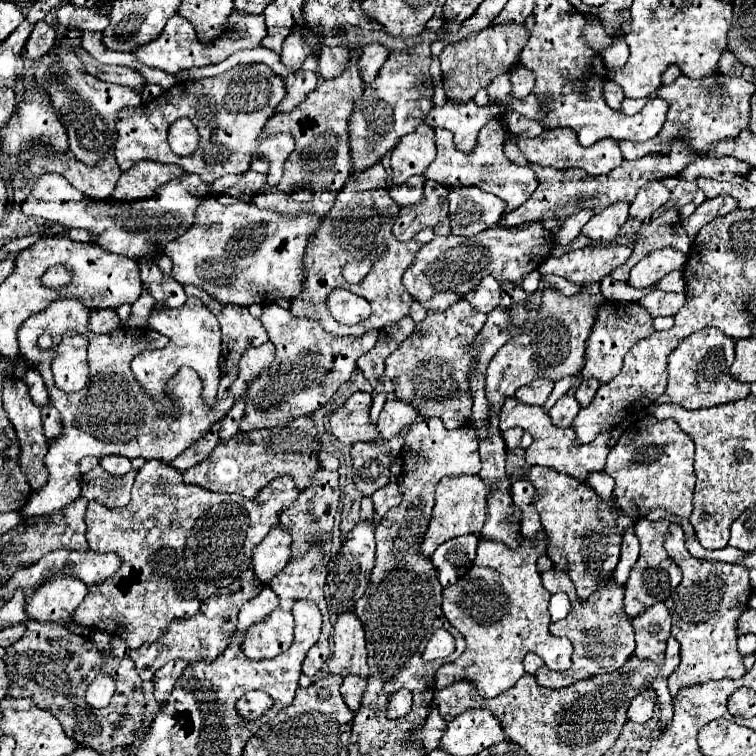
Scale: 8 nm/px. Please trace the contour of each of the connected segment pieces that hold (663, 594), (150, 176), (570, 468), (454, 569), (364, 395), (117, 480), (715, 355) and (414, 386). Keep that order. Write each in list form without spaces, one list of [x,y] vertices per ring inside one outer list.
[[[640,518],[634,524],[636,536],[640,540],[640,558],[636,562],[636,566],[630,572],[630,578],[626,582],[626,594],[624,594],[624,612],[630,618],[640,616],[646,608],[654,606],[656,602],[664,602],[674,588],[680,584],[682,572],[676,566],[676,562],[668,556],[668,552],[664,550],[664,534],[668,530],[668,520],[658,520],[658,522],[650,522],[646,518]]]
[[[142,160],[140,164],[134,164],[130,170],[122,172],[110,198],[116,202],[146,200],[152,198],[162,184],[176,180],[182,174],[184,170],[180,166]]]
[[[508,396],[500,408],[498,414],[500,420],[500,430],[508,430],[512,426],[520,426],[522,430],[528,430],[534,438],[534,442],[530,444],[530,448],[526,450],[526,462],[528,464],[536,464],[536,466],[546,466],[546,468],[556,468],[562,474],[568,474],[572,478],[578,478],[584,482],[584,476],[588,476],[588,472],[600,472],[604,468],[604,460],[608,456],[608,436],[612,430],[600,434],[594,442],[578,446],[574,444],[574,430],[572,428],[556,428],[550,422],[550,416],[540,408],[540,406],[530,406],[530,404],[522,404],[518,402],[514,396]]]
[[[474,534],[452,538],[440,544],[440,548],[436,548],[430,560],[444,588],[456,584],[456,580],[472,568],[476,558],[476,548],[478,548],[478,538]]]
[[[354,392],[332,416],[330,430],[338,442],[352,446],[354,442],[382,442],[382,436],[370,422],[372,396],[368,392]]]
[[[96,466],[82,476],[82,496],[86,500],[96,500],[110,510],[124,508],[124,504],[130,502],[130,488],[136,480],[136,474],[136,470],[130,470],[124,476],[112,476],[104,472],[104,468]]]
[[[704,328],[684,338],[682,344],[668,356],[668,388],[654,404],[680,404],[686,410],[700,410],[718,404],[742,400],[750,394],[750,384],[732,380],[730,364],[734,360],[734,340],[718,328]]]
[[[466,300],[456,302],[448,312],[428,312],[426,320],[416,324],[414,332],[386,358],[386,376],[394,382],[394,396],[410,406],[424,418],[436,416],[444,422],[446,428],[470,428],[470,412],[472,412],[472,392],[470,392],[470,374],[474,372],[474,338],[482,330],[486,322],[486,314],[474,310]]]

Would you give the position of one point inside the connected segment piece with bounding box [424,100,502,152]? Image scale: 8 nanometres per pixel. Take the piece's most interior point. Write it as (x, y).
(464, 119)

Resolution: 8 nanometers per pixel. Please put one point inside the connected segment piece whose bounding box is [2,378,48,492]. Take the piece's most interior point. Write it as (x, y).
(25, 417)

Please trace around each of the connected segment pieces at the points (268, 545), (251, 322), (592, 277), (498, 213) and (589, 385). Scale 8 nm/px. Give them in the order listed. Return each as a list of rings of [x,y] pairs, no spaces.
[[[276,524],[264,542],[254,548],[254,572],[264,584],[268,584],[268,580],[272,580],[288,564],[290,542],[290,532],[282,530],[282,526]]]
[[[184,286],[186,294],[192,296],[192,298],[198,298],[218,320],[220,320],[220,326],[222,326],[222,358],[220,358],[220,370],[222,370],[222,376],[220,376],[220,386],[218,386],[218,400],[224,400],[226,394],[228,394],[228,388],[232,386],[232,382],[236,380],[238,376],[238,362],[240,362],[240,356],[250,348],[250,346],[260,346],[264,342],[268,342],[268,334],[264,332],[264,326],[258,318],[252,318],[248,308],[244,306],[222,306],[220,302],[216,302],[212,296],[208,296],[206,292],[202,292],[200,288],[196,286]]]
[[[588,246],[580,250],[572,250],[560,258],[548,258],[538,272],[562,276],[574,284],[592,284],[600,282],[614,268],[622,266],[632,248],[628,246]]]
[[[452,188],[448,194],[448,202],[450,202],[452,234],[458,234],[458,236],[476,236],[476,234],[496,226],[506,208],[506,204],[502,200],[498,200],[492,194],[480,192],[480,188]]]
[[[592,378],[592,380],[582,380],[582,382],[578,384],[578,388],[574,390],[574,398],[582,404],[582,408],[592,402],[592,398],[594,398],[598,386],[600,386],[600,382],[594,380],[594,378]]]

